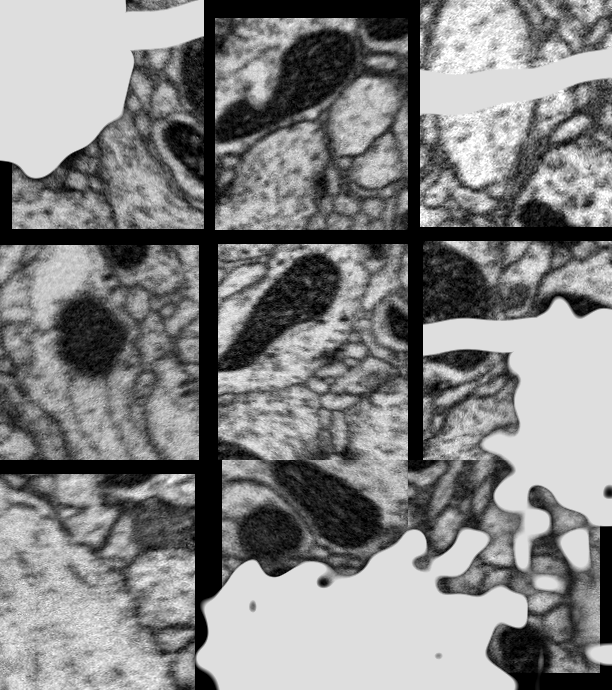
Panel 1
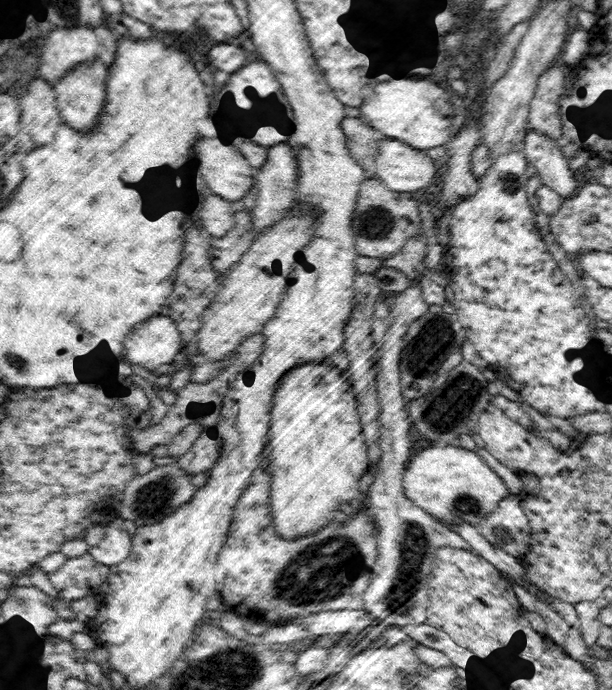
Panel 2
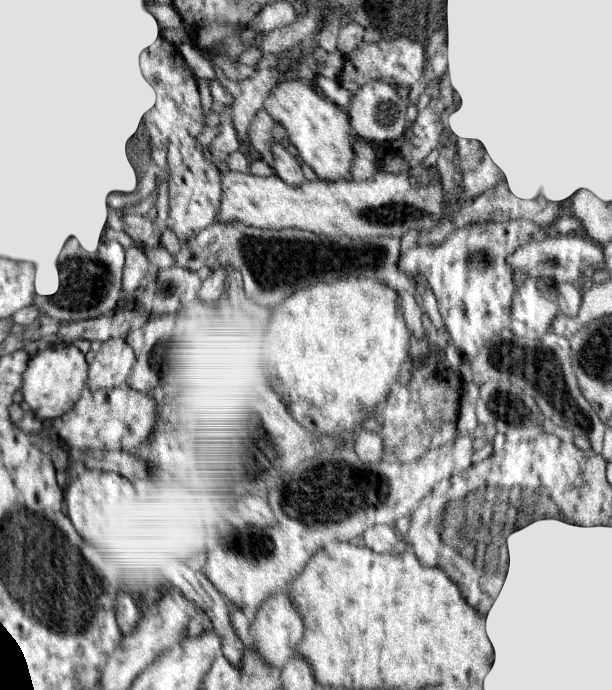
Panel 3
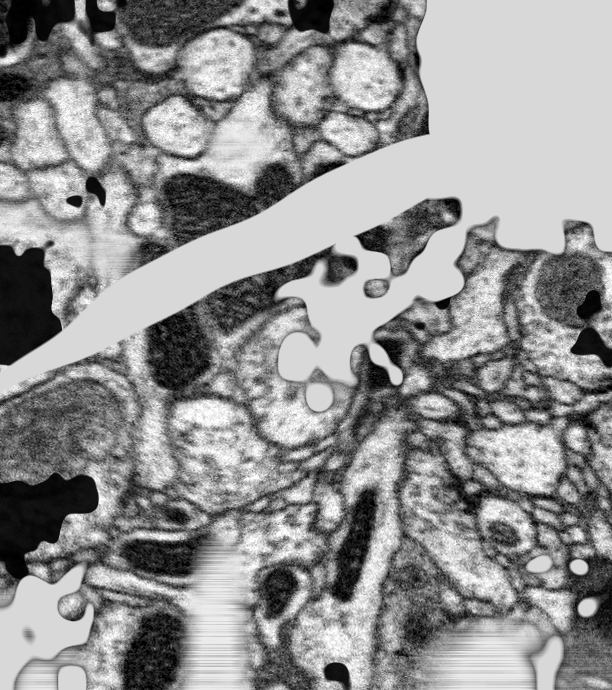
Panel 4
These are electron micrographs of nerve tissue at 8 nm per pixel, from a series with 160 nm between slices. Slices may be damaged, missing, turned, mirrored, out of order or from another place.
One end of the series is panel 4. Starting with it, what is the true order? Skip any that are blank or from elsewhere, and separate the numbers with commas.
4, 3, 2, 1

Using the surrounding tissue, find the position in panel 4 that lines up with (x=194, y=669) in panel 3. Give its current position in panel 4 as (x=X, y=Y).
(x=65, y=80)

